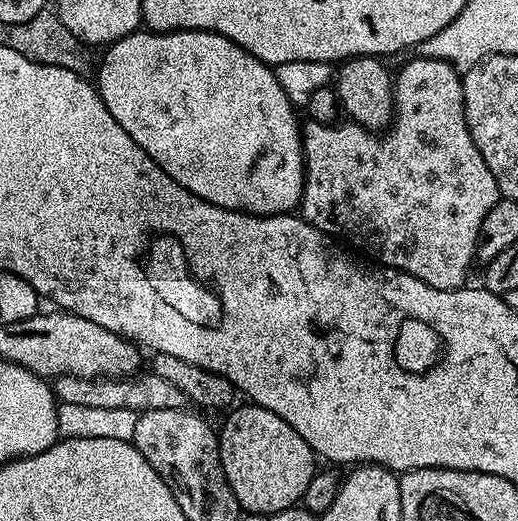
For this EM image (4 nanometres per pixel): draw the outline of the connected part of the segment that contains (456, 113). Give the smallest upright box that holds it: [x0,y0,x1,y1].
[298,58,501,291]

